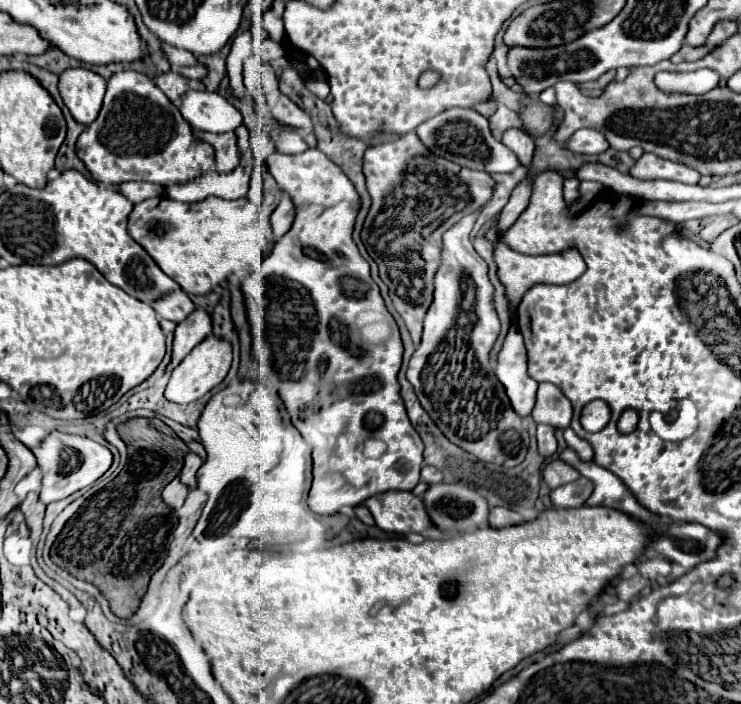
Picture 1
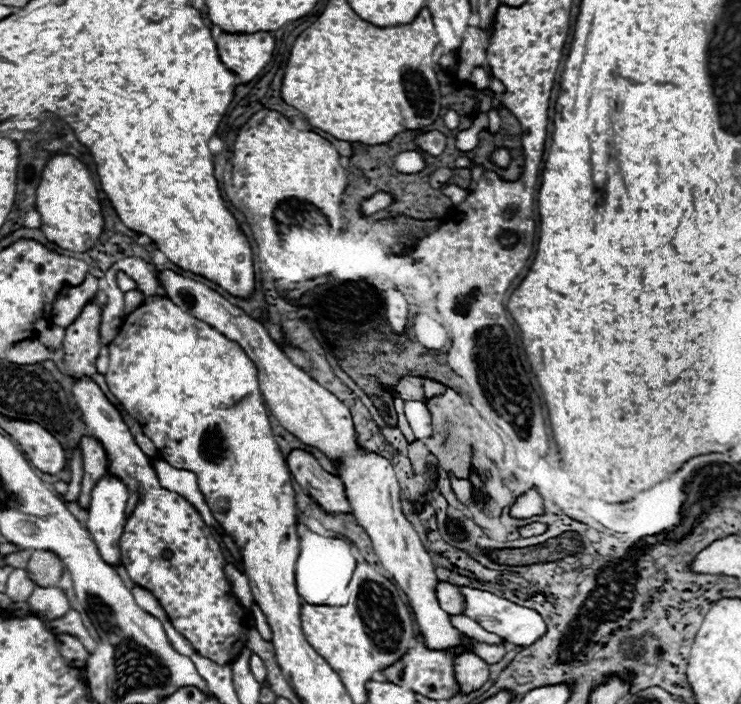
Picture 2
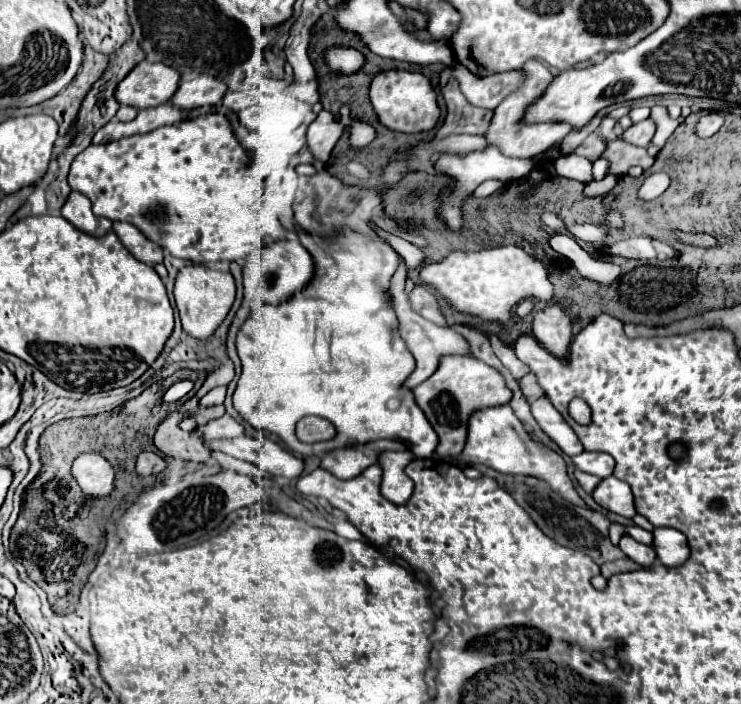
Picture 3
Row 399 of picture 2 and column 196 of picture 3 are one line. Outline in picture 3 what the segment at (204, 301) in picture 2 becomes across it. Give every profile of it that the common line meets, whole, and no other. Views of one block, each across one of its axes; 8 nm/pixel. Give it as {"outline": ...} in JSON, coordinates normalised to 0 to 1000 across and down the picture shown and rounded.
{"outline":[[[251,375],[240,384],[235,401],[235,426],[246,455],[246,466],[262,480],[281,480],[310,443],[316,418],[316,395],[308,384],[289,384],[273,375]]]}

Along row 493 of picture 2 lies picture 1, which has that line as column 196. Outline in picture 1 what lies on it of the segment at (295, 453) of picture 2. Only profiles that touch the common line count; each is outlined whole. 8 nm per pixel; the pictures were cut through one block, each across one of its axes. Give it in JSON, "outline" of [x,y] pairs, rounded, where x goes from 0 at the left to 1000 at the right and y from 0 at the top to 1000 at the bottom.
{"outline":[[[265,438],[248,457],[243,457],[235,469],[235,500],[232,517],[224,528],[232,528],[238,517],[278,477],[286,474],[286,452],[275,438]]]}

